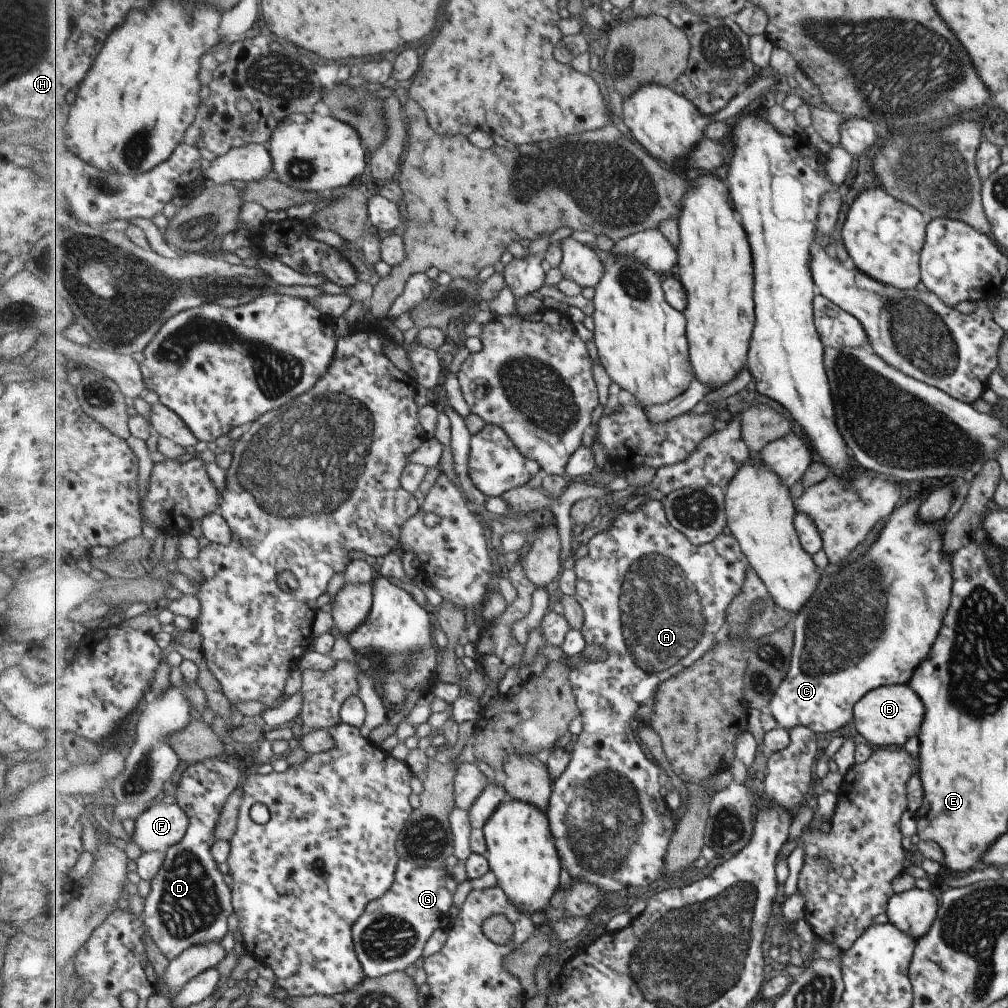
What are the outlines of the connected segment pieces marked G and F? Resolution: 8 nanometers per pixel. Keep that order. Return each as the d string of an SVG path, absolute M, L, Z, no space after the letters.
M401 859L391 889L365 908L352 929L356 954L366 977L404 972L421 959L427 940L451 924L457 886L444 869L417 867L416 863Z
M156 802L135 822L131 841L142 852L167 853L184 840L190 826L189 816L177 803Z

